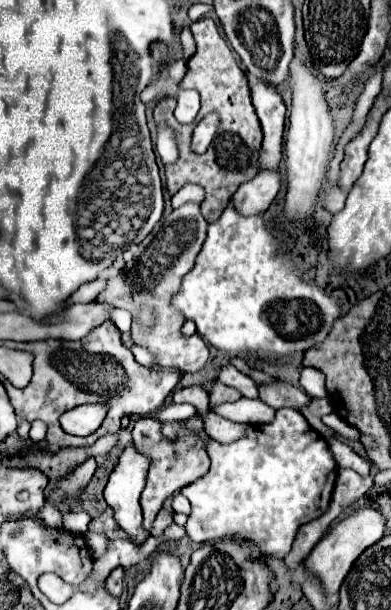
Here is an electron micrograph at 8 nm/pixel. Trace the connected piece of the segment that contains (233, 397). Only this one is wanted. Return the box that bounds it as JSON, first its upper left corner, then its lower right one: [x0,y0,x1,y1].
[210,382,242,406]

